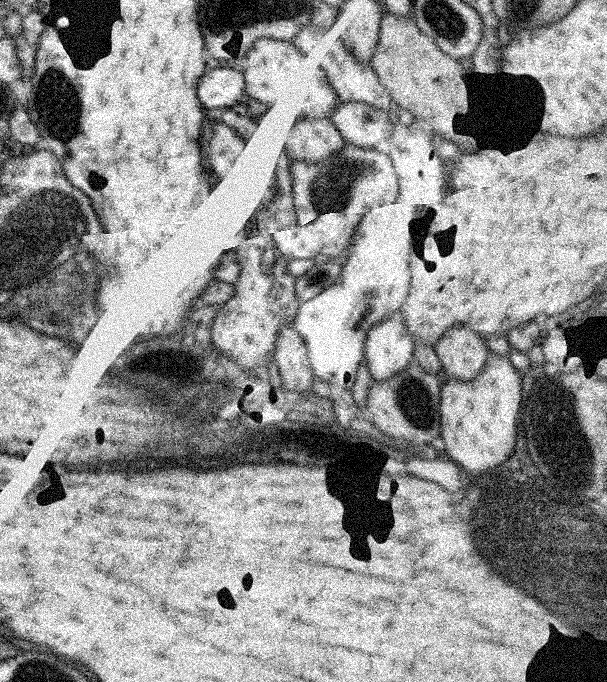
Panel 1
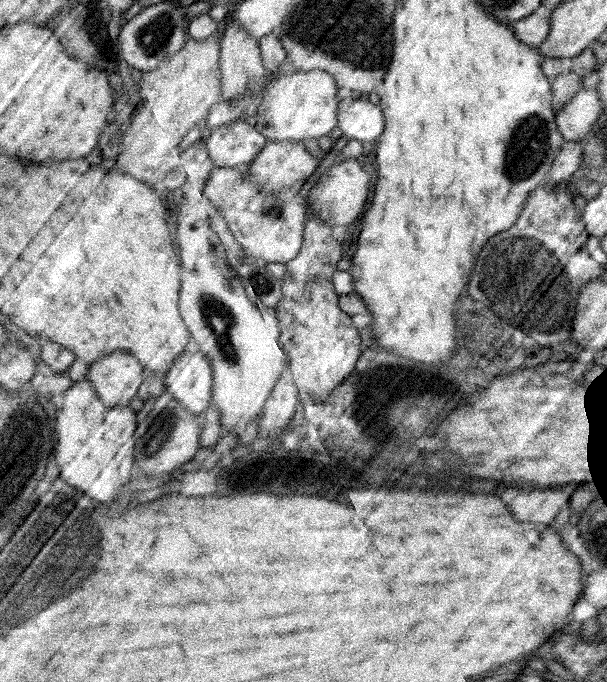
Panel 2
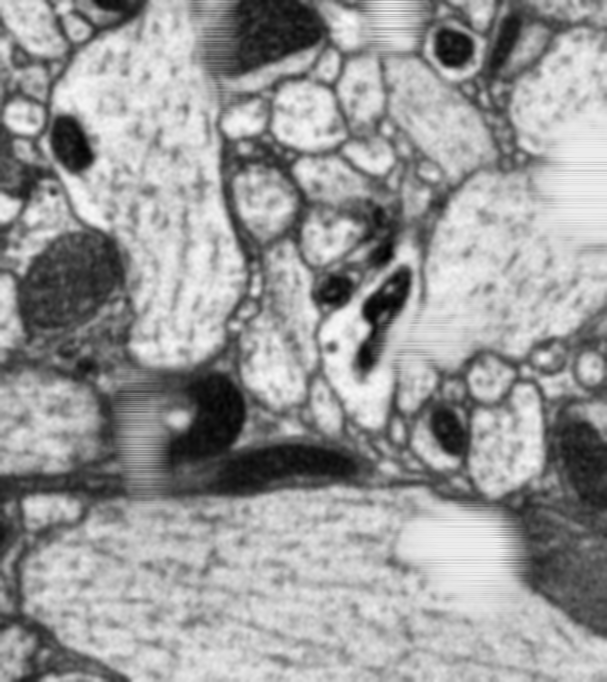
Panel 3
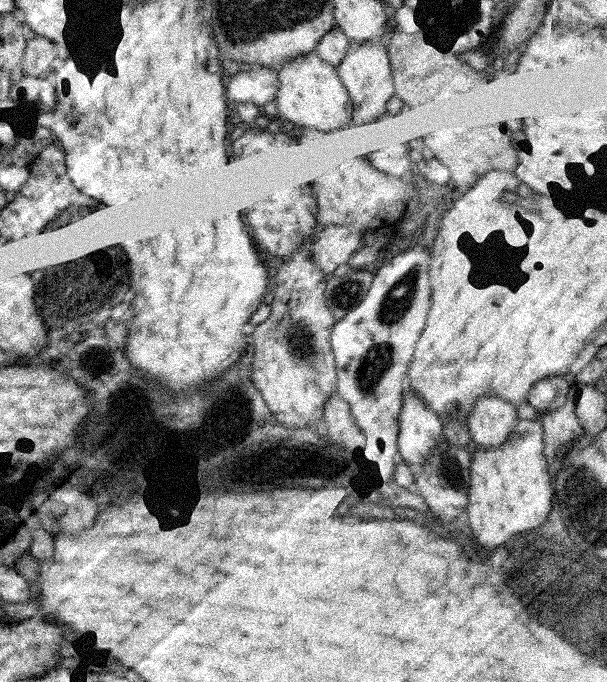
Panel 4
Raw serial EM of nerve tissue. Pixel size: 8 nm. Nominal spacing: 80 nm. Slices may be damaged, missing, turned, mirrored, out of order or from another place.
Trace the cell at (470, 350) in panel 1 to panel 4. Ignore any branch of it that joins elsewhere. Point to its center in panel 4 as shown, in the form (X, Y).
(488, 422)

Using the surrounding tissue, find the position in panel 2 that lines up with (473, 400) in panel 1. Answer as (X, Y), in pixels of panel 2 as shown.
(106, 419)

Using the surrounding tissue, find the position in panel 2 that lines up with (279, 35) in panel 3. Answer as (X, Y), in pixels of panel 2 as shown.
(323, 31)

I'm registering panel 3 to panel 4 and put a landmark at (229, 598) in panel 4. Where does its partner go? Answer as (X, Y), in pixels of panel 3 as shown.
(219, 599)

